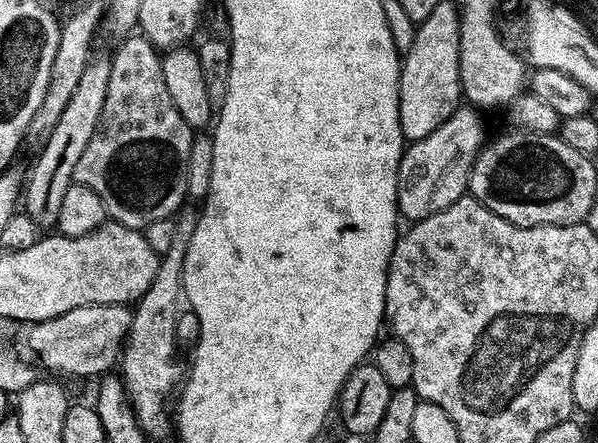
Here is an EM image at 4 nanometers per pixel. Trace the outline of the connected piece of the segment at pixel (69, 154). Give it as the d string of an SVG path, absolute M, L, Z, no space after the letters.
M107 52L92 53L66 111L62 111L54 131L50 131L43 145L39 146L37 153L40 154L37 155L32 170L26 173L26 184L22 189L22 209L30 215L30 219L34 219L41 231L51 230L58 223L58 214L62 212L62 198L74 184L74 167L78 167L78 159L82 159L82 151L86 151L86 143L90 143L94 127L98 127L102 103L106 103L106 87L110 87L111 66L112 58Z

